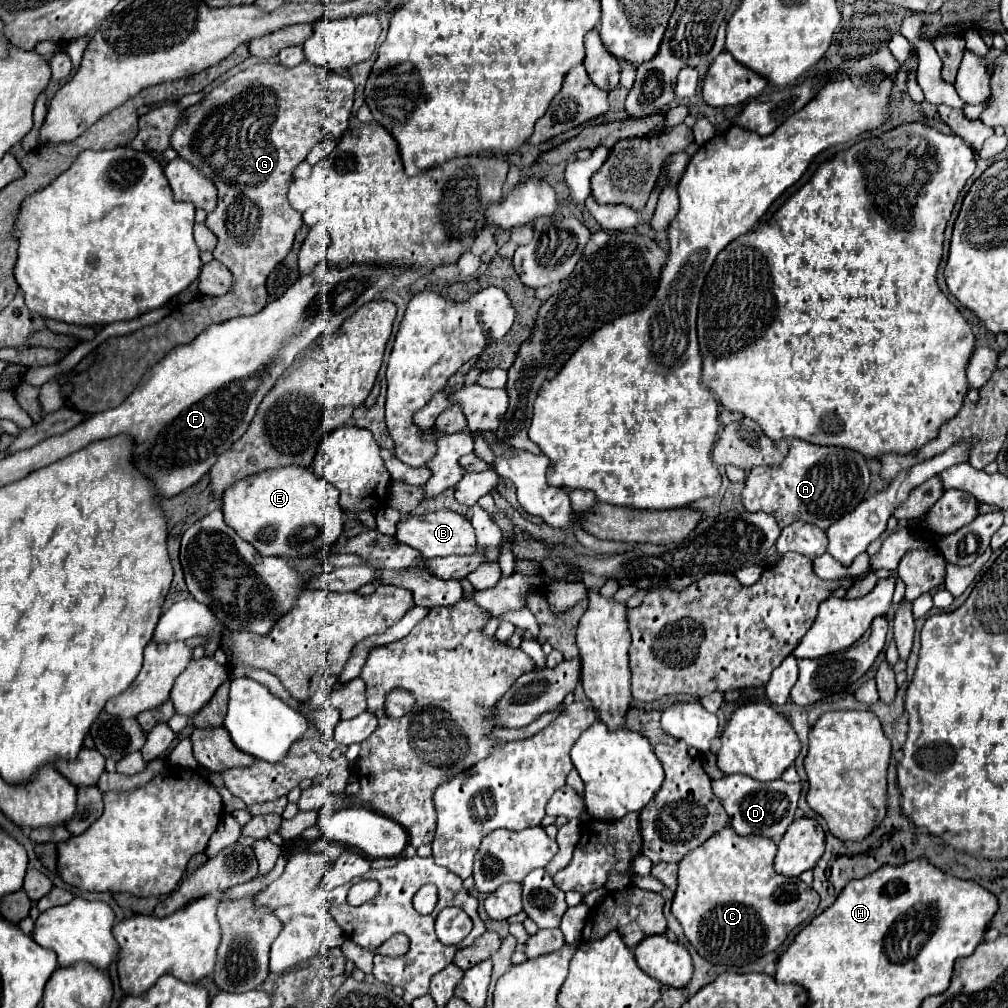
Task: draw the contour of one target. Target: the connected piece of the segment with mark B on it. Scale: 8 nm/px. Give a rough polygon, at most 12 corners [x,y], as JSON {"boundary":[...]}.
{"boundary":[[452,510],[402,516],[396,538],[426,558],[474,552],[470,520]]}

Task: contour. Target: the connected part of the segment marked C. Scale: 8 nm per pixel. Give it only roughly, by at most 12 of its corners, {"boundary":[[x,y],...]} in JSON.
{"boundary":[[726,826],[678,862],[672,914],[744,966],[816,912],[772,838]]}

